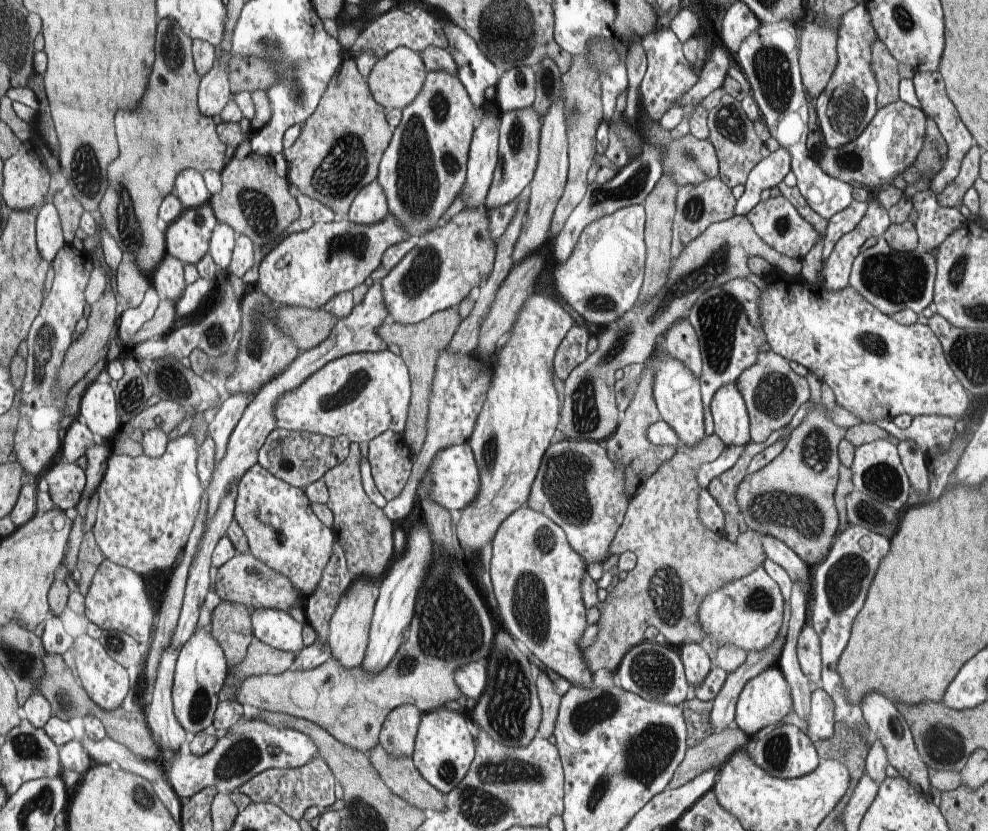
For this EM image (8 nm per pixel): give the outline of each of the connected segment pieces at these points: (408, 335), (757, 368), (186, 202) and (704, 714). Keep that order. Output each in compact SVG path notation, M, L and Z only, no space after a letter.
M458 307L434 313L432 317L412 325L400 324L400 322L394 322L387 318L382 322L382 326L376 330L377 336L380 336L388 346L397 344L400 347L401 357L408 364L410 374L414 374L414 406L410 406L410 422L406 421L403 432L404 440L412 450L413 458L416 458L417 454L420 453L425 444L425 438L429 434L429 404L430 398L433 396L437 362L442 350L449 346L456 329L462 322Z
M772 350L762 353L757 362L737 378L736 385L748 405L753 442L764 442L774 430L786 427L798 408L807 402L811 395L808 379L799 376L790 367L789 360Z
M194 168L184 169L180 172L176 180L176 188L172 193L178 196L178 200L182 202L185 209L209 204L212 197L206 188L203 174Z
M691 695L680 706L684 709L684 715L688 723L689 748L698 746L709 735L716 733L714 724L710 722L714 700L702 701L698 697Z

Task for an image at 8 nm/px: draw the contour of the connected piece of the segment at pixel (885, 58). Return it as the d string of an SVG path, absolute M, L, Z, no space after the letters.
M879 39L875 41L872 51L871 64L879 87L877 109L880 109L896 100L896 88L898 88L898 82L901 81L898 73L899 63Z

